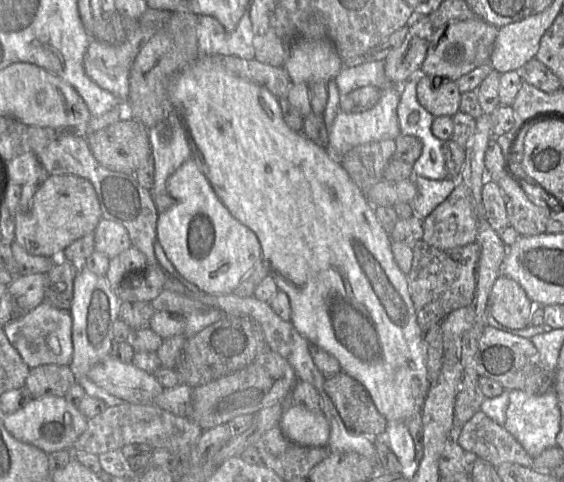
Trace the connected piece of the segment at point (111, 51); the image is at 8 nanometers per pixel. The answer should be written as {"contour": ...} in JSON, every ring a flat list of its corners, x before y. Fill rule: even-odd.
{"contour":[[137,25,127,40,119,45,110,45,91,39,84,55,85,73,98,86,111,92,120,101,125,101,129,94,129,74,133,60,158,28]]}

